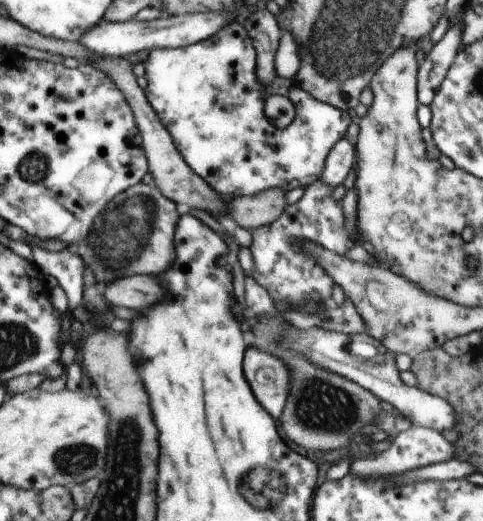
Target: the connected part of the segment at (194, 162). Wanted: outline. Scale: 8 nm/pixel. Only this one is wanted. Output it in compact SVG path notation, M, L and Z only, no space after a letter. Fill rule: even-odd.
M239 18L231 20L213 36L190 46L152 49L146 59L146 96L167 128L175 149L191 171L211 189L233 198L252 196L271 188L287 192L295 187L307 187L319 179L329 150L344 137L347 125L354 120L350 112L311 97L294 79L276 76L268 84L261 83L256 70L257 52L251 34ZM270 95L292 98L294 116L285 129L269 125L265 117L264 103Z

